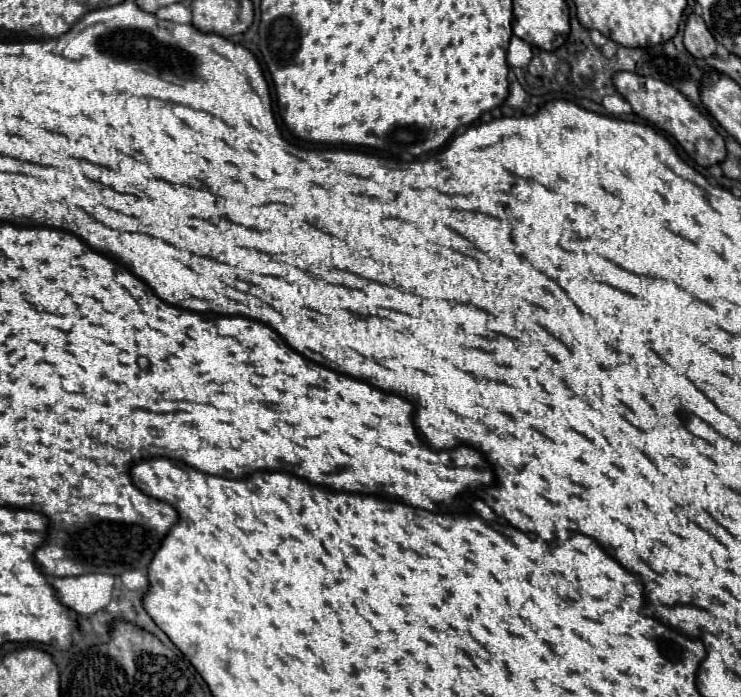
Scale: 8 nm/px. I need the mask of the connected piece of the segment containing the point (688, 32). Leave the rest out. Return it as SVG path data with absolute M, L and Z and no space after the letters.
M689 14L685 22L685 32L683 32L683 42L685 48L695 56L695 58L707 58L715 54L715 38L707 30L703 18L699 14Z

